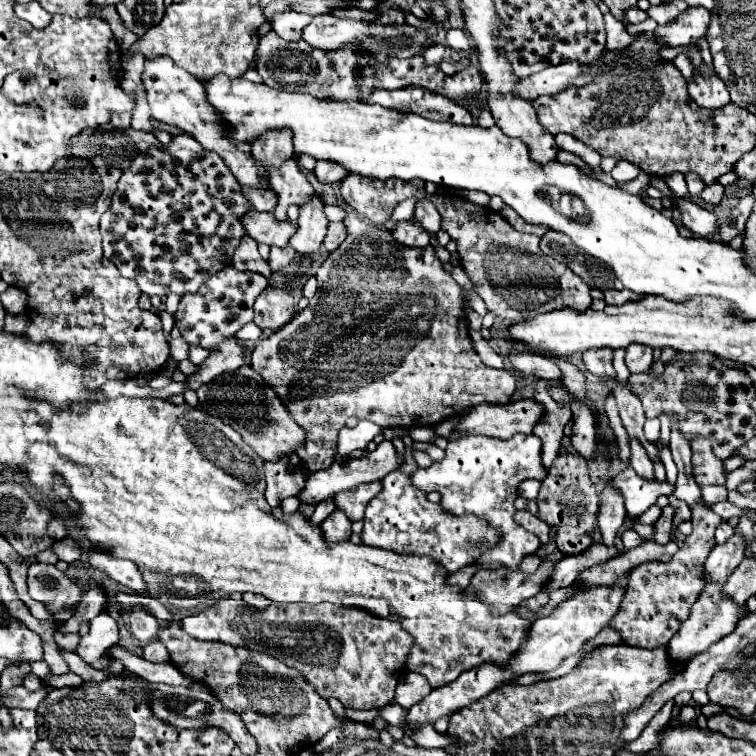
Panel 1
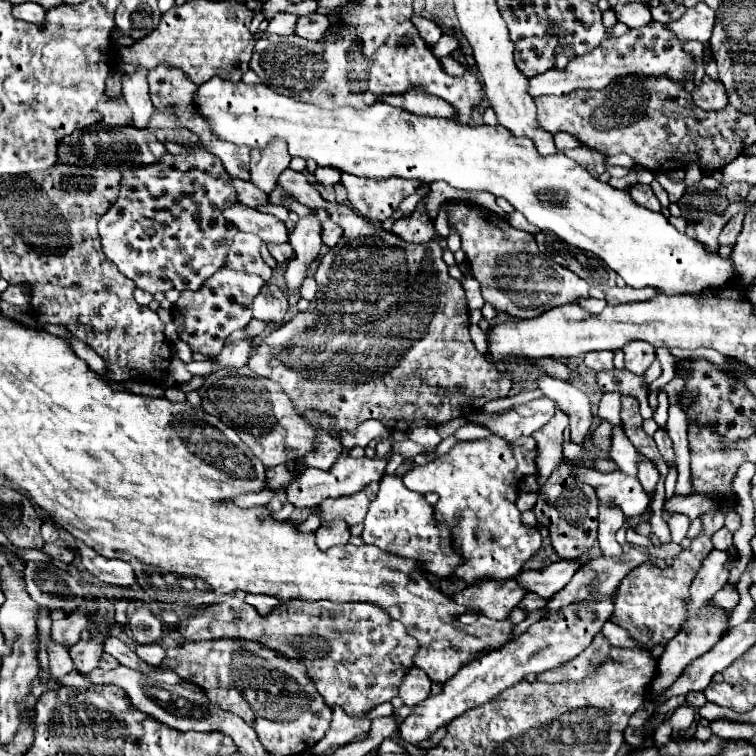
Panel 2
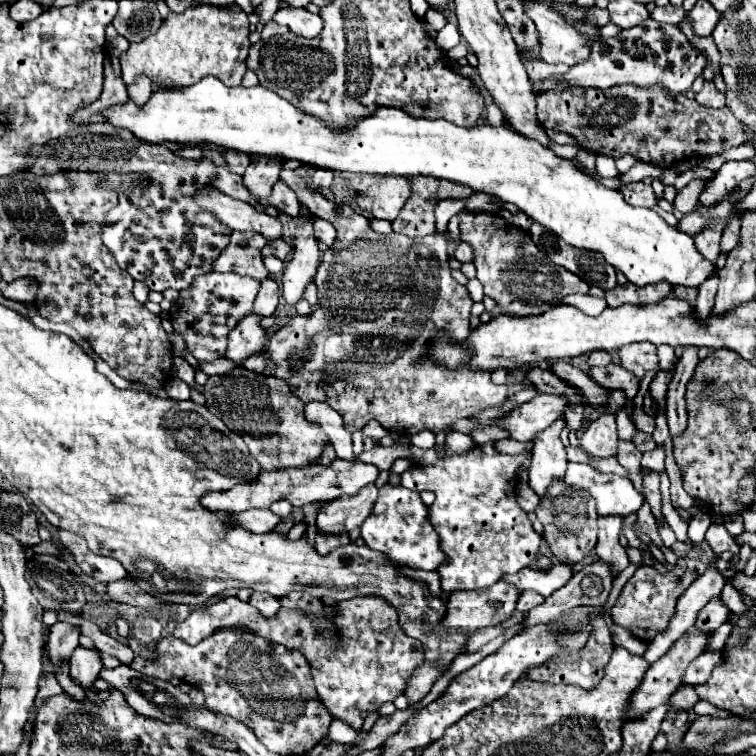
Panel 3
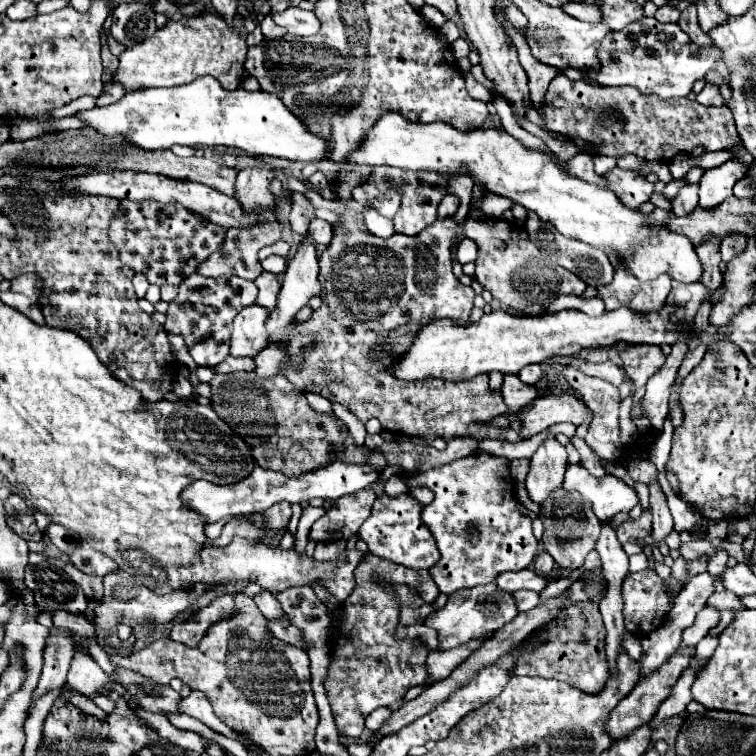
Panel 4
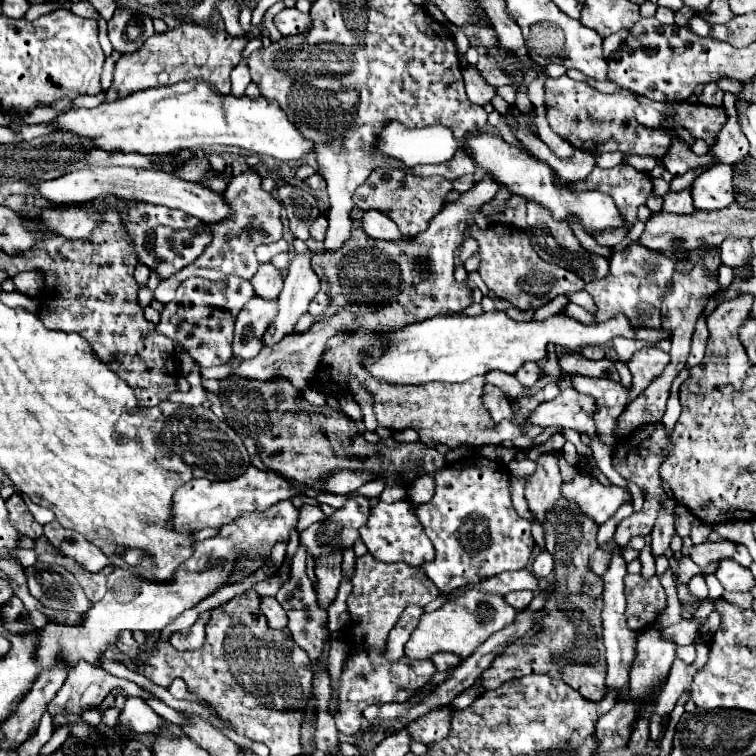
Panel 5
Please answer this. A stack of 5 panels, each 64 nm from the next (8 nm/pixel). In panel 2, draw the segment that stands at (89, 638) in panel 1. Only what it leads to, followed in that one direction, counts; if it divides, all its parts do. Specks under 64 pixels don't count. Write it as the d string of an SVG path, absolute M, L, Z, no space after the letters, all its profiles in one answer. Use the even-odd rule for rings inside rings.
M90 638L88 642L78 642L70 648L70 656L74 660L74 666L76 670L86 676L88 672L92 672L94 668L98 668L98 662L100 662L100 656L102 656L102 638Z

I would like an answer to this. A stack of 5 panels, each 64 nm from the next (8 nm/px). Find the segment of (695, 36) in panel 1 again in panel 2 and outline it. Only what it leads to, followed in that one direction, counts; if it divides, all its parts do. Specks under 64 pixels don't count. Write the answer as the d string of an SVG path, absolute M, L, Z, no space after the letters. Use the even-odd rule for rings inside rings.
M696 4L694 8L688 8L680 20L670 22L668 28L674 30L674 34L680 40L708 42L714 28L714 20L716 20L716 14L710 6Z

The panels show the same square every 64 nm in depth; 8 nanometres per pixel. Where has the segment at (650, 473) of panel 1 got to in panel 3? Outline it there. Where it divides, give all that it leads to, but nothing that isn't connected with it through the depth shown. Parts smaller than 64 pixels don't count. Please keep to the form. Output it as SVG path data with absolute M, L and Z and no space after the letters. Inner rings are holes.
M652 472L648 478L644 478L644 492L646 492L646 498L652 506L652 514L656 518L656 524L658 526L666 524L666 518L662 514L662 494L660 494L660 474L658 472Z

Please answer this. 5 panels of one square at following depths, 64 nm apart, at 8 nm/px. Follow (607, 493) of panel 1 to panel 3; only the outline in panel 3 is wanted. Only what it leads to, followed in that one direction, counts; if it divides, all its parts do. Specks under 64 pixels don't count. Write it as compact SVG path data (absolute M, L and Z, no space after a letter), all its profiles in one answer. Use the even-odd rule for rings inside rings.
M612 516L612 518L600 518L598 520L598 544L596 544L596 554L602 562L606 562L614 574L614 578L630 564L626 548L620 546L620 528L622 528L622 518Z

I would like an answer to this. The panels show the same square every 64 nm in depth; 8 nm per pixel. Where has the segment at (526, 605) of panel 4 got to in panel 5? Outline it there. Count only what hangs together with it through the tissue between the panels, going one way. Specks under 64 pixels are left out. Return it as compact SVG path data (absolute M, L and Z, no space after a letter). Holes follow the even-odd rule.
M512 592L512 594L506 594L504 600L506 600L510 606L514 606L514 610L522 610L522 608L526 608L526 606L530 604L532 596L534 596L532 592Z

